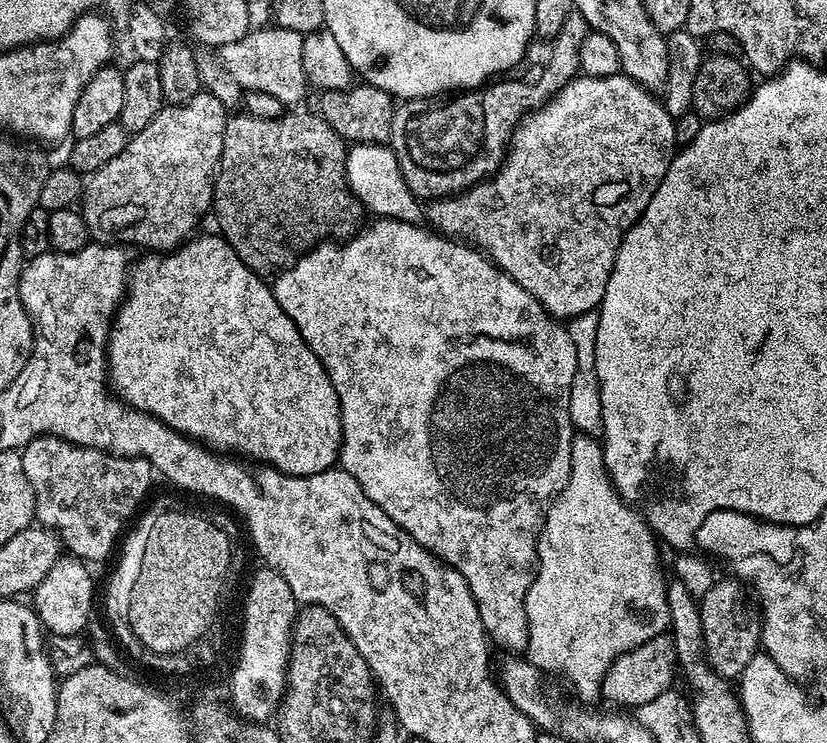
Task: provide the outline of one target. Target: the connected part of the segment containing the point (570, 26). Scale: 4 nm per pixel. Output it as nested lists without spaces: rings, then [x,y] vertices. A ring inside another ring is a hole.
[[[573,10],[570,18],[566,18],[566,26],[562,26],[560,33],[550,41],[549,48],[552,49],[525,76],[520,76],[517,80],[500,78],[484,86],[486,146],[466,166],[462,166],[458,170],[446,170],[444,178],[448,178],[448,182],[466,182],[468,188],[468,182],[481,184],[482,181],[487,180],[498,171],[504,162],[504,157],[508,154],[508,145],[512,143],[512,130],[519,126],[521,120],[529,112],[535,112],[543,104],[548,103],[556,93],[562,91],[569,82],[576,79],[580,72],[580,47],[588,37],[589,31],[583,14]]]

